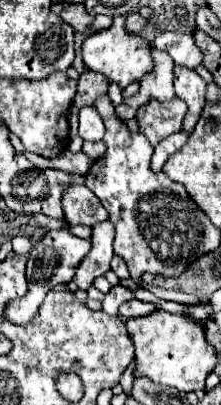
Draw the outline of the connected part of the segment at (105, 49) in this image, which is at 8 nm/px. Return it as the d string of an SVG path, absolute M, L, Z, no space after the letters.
M114 17L112 27L90 35L82 43L82 57L84 57L86 67L90 71L98 71L98 73L106 75L110 81L116 81L120 87L126 87L132 81L144 77L148 71L152 71L152 65L154 65L152 43L138 37L138 35L128 33L124 21L126 21L126 17Z

